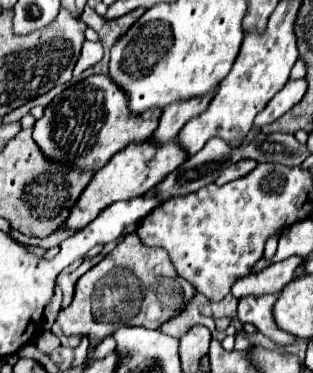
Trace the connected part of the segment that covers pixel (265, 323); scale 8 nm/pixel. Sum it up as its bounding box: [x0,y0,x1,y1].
[237,294,296,346]

